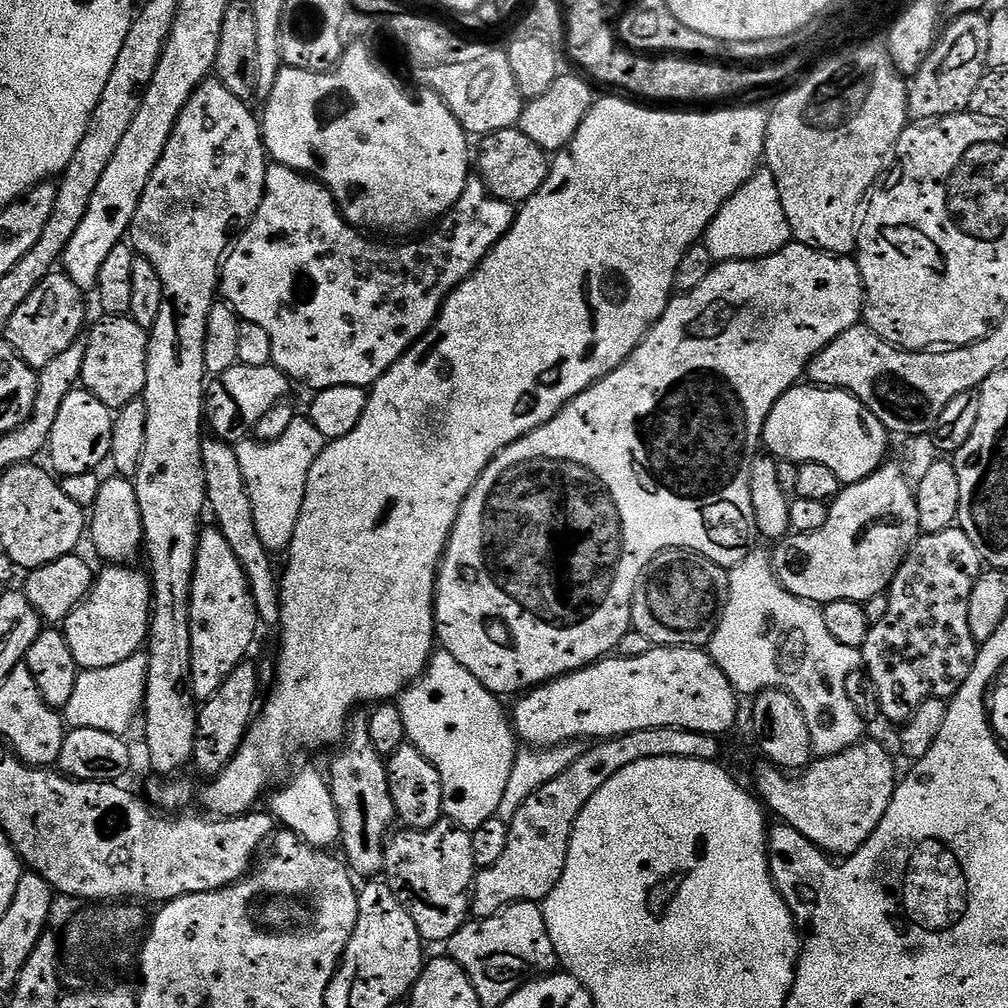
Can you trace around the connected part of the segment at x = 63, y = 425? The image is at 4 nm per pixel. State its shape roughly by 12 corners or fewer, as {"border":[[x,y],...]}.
{"border":[[73,388],[50,430],[57,477],[112,455],[113,409]]}

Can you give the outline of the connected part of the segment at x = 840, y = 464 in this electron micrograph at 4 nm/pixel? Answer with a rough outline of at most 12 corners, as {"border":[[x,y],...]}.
{"border":[[792,388],[763,447],[841,485],[885,463],[888,429],[857,396]]}

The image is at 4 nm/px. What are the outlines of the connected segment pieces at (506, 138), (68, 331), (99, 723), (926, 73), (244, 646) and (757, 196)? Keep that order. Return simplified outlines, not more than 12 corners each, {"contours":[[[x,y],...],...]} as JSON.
{"contours":[[[519,126],[479,144],[479,179],[519,206],[546,182],[549,153]],[[60,270],[3,339],[37,370],[85,331],[85,293]],[[148,654],[83,670],[69,729],[124,736],[144,706]],[[962,12],[907,81],[908,118],[968,112],[990,26]],[[215,526],[200,534],[190,598],[198,702],[245,663],[258,617]],[[757,170],[702,237],[713,261],[792,240],[778,182]]]}

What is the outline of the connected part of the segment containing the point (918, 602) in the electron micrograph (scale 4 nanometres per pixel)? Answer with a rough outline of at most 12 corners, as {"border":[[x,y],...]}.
{"border":[[959,526],[922,534],[862,664],[895,726],[951,700],[978,645],[982,561]]}

